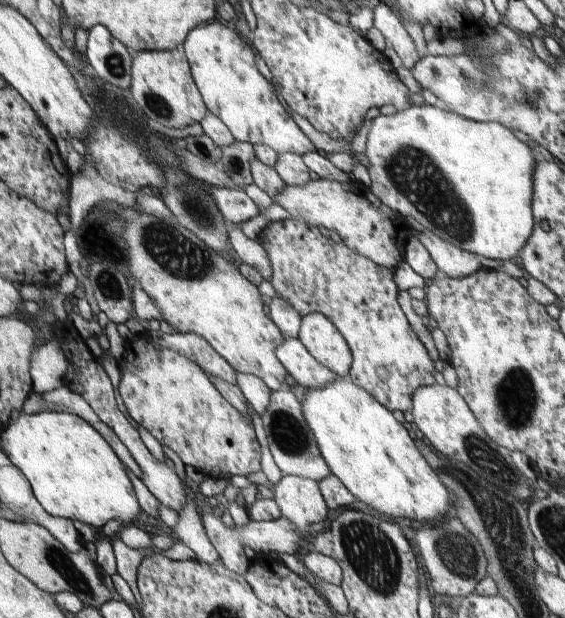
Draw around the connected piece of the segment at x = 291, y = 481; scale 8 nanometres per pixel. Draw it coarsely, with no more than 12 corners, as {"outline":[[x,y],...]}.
{"outline":[[284,475],[274,489],[282,516],[309,544],[329,508],[315,479]]}

